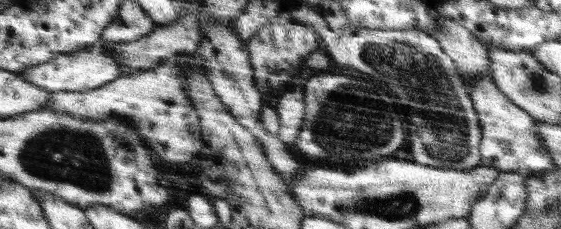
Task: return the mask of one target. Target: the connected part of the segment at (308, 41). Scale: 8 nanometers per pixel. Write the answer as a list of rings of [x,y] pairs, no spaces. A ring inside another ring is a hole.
[[[291,21],[261,26],[247,42],[247,48],[249,48],[249,62],[253,68],[256,87],[260,93],[267,93],[267,91],[279,89],[285,81],[293,77],[293,73],[305,68],[309,54],[315,50],[322,50],[322,40],[315,29]],[[277,69],[279,69],[279,75],[277,75]]]

